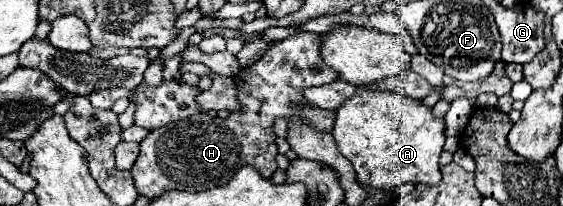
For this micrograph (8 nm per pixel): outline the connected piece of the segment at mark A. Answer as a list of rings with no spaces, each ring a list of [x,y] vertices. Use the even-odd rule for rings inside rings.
[[[358,91],[350,99],[346,99],[338,111],[332,135],[340,153],[352,163],[356,171],[356,179],[362,185],[370,185],[376,189],[396,189],[400,183],[424,183],[438,185],[440,183],[440,153],[444,147],[444,119],[434,117],[432,109],[422,101],[404,95],[402,91]]]

